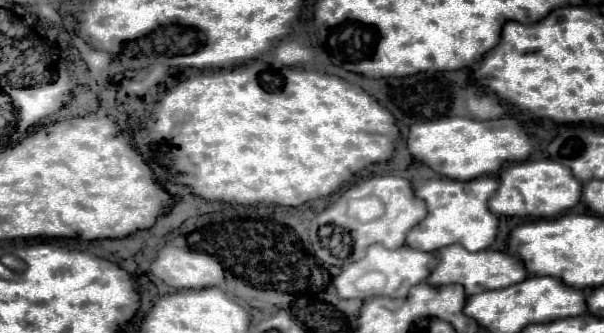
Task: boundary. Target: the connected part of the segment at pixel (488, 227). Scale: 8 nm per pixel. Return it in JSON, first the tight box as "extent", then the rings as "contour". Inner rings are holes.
{"extent":[407,175,499,251],"contour":[[[487,175],[471,181],[453,181],[445,177],[427,181],[415,193],[427,203],[429,213],[409,231],[407,245],[421,251],[437,251],[453,243],[463,245],[467,251],[487,249],[495,241],[499,229],[499,219],[487,207],[487,199],[495,195],[495,187],[499,187],[499,181]]]}

